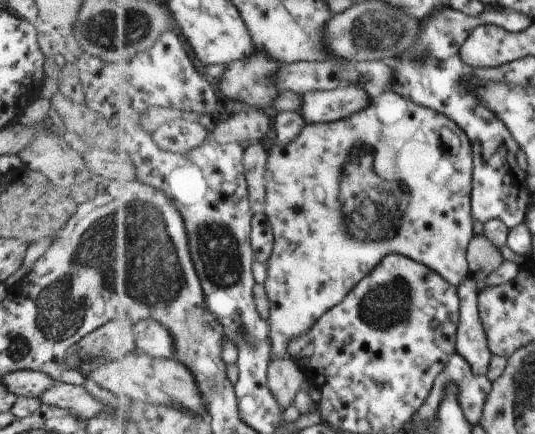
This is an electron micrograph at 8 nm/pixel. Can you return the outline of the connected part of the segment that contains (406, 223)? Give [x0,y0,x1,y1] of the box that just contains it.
[264,90,474,360]

